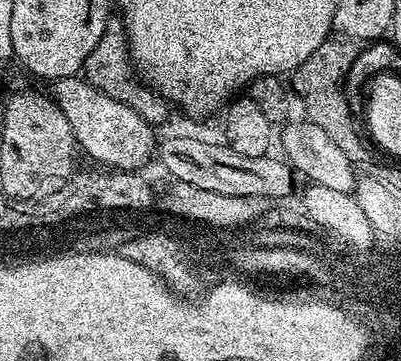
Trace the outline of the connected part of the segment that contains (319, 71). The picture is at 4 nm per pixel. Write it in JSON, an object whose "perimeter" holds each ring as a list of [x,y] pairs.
{"perimeter":[[[335,36],[324,40],[321,46],[306,58],[306,62],[300,64],[296,71],[291,73],[290,86],[299,101],[301,98],[304,104],[307,121],[326,130],[335,145],[355,165],[361,166],[360,164],[371,160],[376,150],[371,141],[366,139],[362,132],[361,134],[358,132],[357,117],[350,110],[348,96],[344,92],[344,79],[360,52],[357,43],[344,40]]]}

